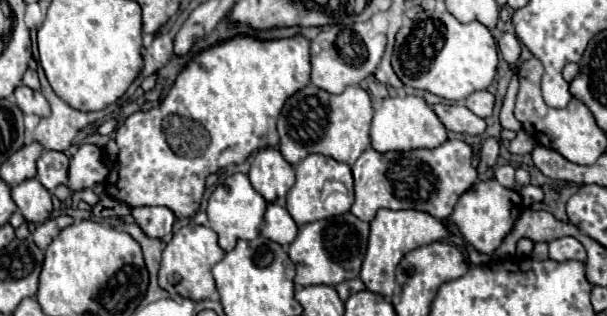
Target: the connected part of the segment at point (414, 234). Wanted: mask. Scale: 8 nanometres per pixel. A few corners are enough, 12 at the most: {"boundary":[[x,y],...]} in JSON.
{"boundary":[[380,209],[360,279],[390,297],[394,269],[412,249],[450,240],[426,211]]}

